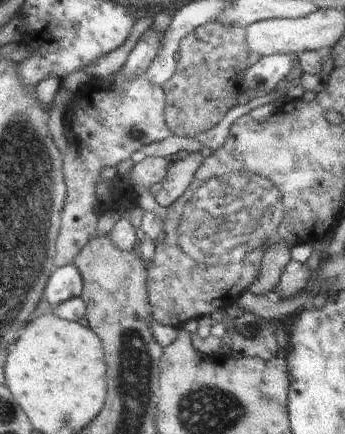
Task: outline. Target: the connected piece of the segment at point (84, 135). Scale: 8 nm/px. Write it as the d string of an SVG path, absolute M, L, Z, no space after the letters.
M119 69L107 80L101 80L101 84L93 80L72 93L62 132L68 140L68 147L63 151L66 198L56 242L56 267L73 263L85 244L95 237L101 210L97 188L105 181L101 176L103 169L116 167L142 146L161 142L171 134L164 108L164 90L153 84L145 72L131 76Z

